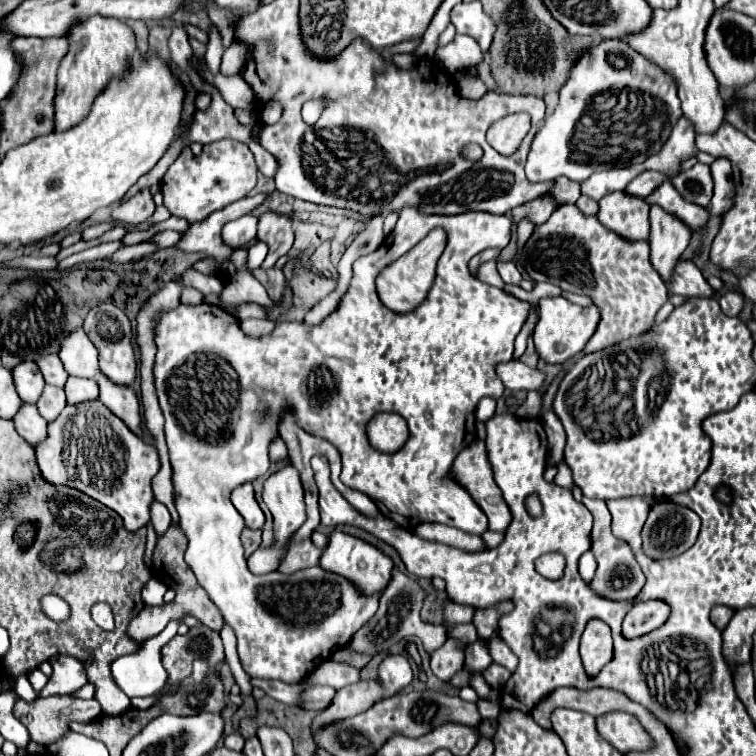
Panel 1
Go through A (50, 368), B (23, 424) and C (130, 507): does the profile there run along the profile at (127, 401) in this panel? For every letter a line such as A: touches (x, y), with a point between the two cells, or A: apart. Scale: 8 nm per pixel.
A: apart
B: apart
C: touches (119, 417)

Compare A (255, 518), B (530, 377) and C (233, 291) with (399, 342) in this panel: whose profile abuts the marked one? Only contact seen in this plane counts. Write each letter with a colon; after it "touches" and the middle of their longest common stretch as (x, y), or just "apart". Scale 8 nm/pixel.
A: touches (233, 505)
B: touches (498, 374)
C: touches (228, 311)

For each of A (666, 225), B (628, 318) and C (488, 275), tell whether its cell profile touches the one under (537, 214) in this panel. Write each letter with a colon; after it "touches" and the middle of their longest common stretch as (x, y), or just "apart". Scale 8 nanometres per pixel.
A: apart
B: touches (547, 219)
C: apart

